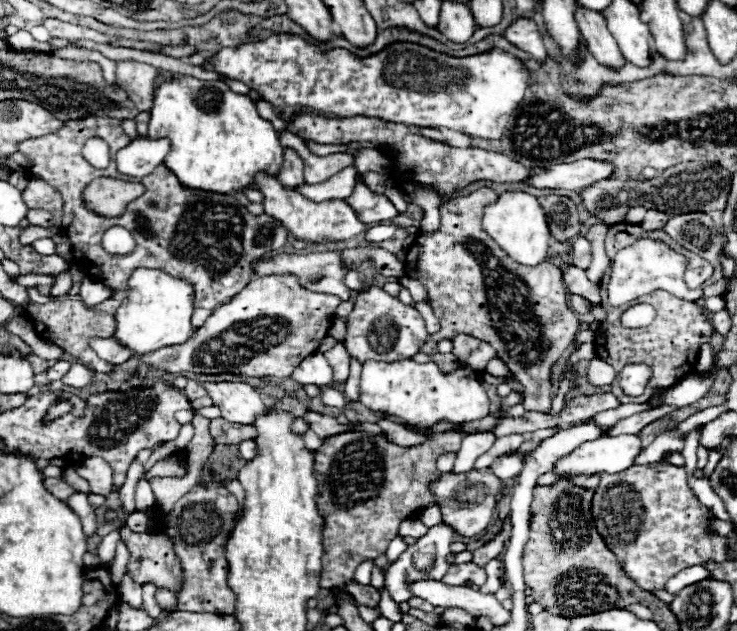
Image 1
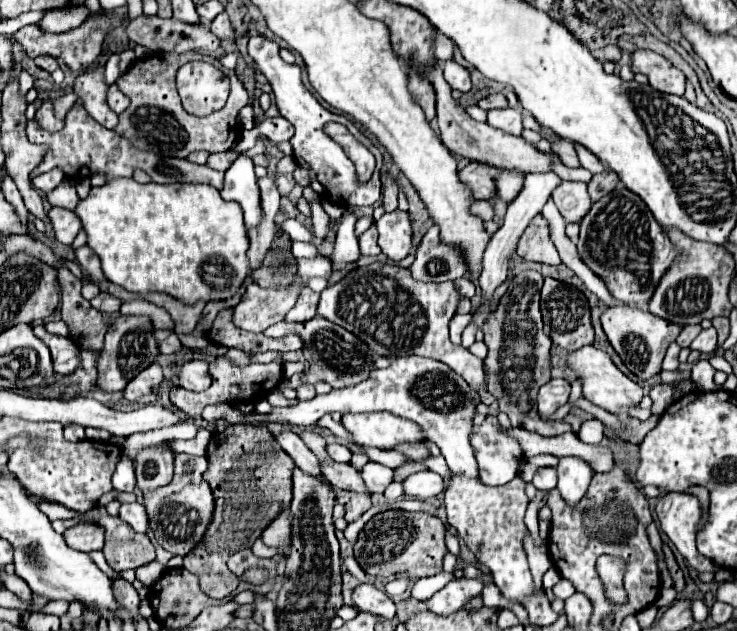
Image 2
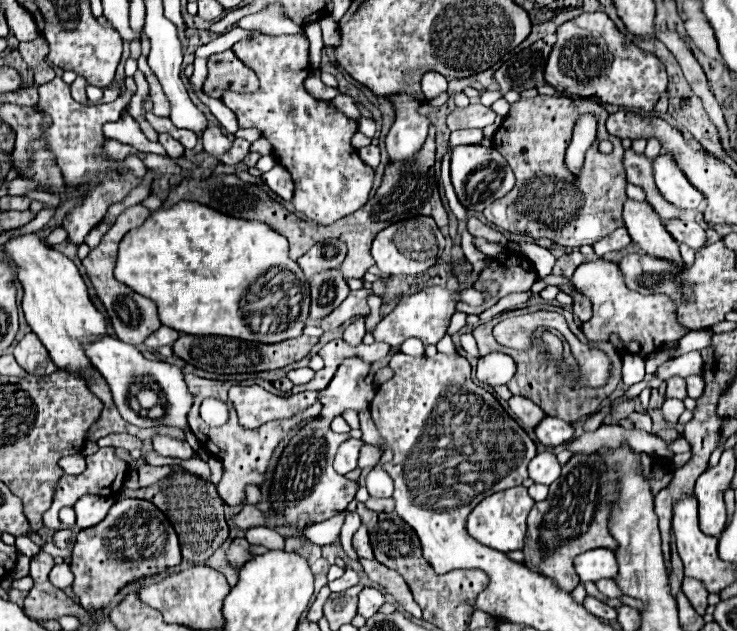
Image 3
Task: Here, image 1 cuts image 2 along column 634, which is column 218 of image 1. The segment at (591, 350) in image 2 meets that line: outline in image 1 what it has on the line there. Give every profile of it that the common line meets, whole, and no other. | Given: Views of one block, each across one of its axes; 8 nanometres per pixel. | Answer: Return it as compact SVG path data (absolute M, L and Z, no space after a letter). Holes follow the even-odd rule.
M204 382L202 384L214 404L220 408L222 418L234 424L252 424L258 414L266 414L260 394L244 382Z

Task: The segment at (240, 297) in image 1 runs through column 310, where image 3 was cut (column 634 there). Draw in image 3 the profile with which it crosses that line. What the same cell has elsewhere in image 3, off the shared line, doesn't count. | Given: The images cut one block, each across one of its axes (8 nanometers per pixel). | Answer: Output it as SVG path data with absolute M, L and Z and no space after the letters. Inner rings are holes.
M592 260L584 262L574 270L572 284L580 294L592 300L594 304L594 316L590 322L582 324L582 332L588 340L608 340L610 332L616 332L626 350L634 356L648 356L656 348L662 346L662 342L668 340L680 340L686 334L686 328L676 322L676 306L668 296L662 294L650 294L642 296L638 292L632 292L626 288L624 278L618 270L618 264L608 260Z

